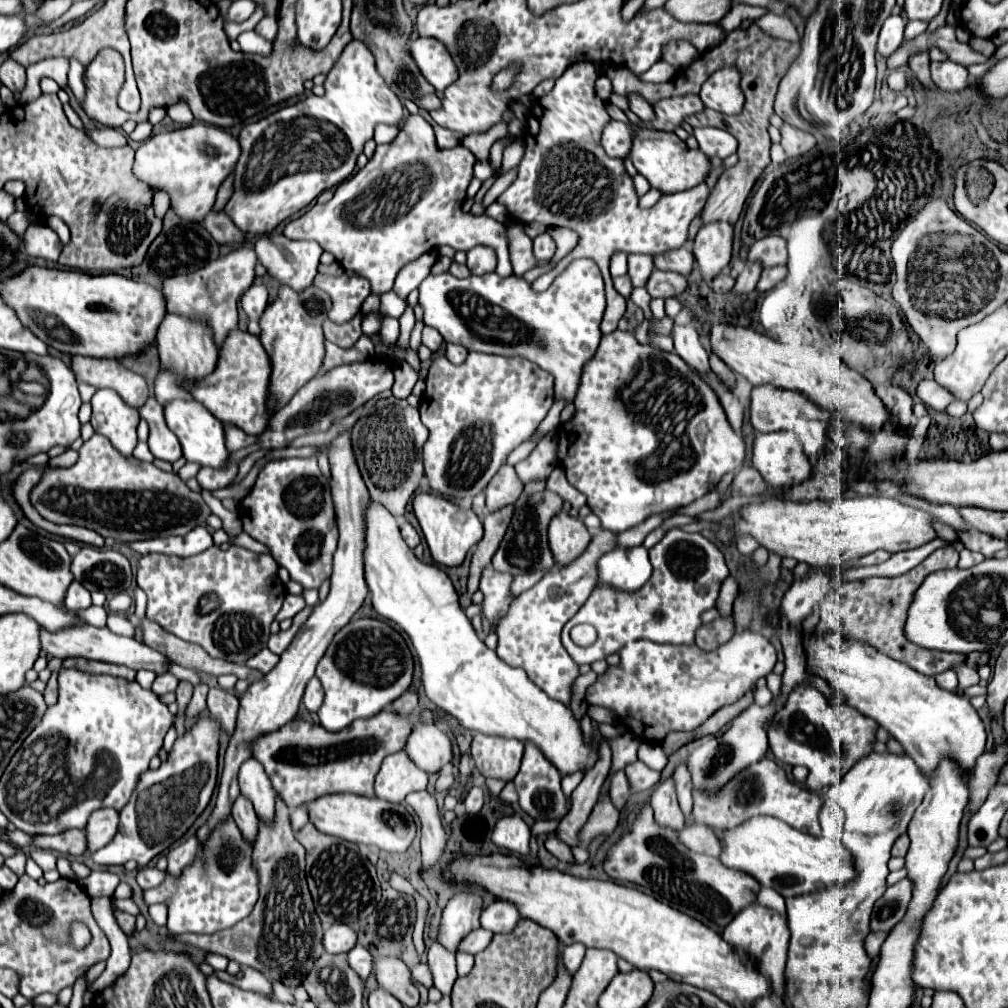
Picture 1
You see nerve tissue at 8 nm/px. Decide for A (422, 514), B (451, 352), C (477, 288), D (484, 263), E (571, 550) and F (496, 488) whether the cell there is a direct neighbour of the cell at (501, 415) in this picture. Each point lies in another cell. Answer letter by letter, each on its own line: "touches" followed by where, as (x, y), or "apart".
A: touches (444, 496)
B: touches (455, 363)
C: touches (522, 357)
D: apart
E: apart
F: touches (493, 477)

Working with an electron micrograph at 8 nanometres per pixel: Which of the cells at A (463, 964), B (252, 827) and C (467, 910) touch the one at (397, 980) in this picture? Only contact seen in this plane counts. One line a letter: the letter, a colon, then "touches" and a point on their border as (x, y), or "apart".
A: apart
B: apart
C: apart

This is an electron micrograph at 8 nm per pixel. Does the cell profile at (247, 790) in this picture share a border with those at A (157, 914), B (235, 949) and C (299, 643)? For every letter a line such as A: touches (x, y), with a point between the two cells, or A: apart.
A: apart
B: touches (275, 814)
C: touches (238, 774)

